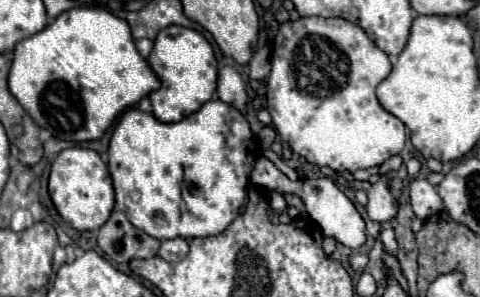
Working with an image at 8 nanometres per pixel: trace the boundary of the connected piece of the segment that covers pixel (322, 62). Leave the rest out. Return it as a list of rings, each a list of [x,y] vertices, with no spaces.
[[[321,16],[285,22],[273,38],[271,62],[271,76],[267,80],[267,110],[279,136],[289,142],[293,152],[305,156],[317,166],[329,166],[337,172],[355,172],[359,168],[381,166],[385,160],[403,150],[407,138],[405,124],[387,112],[375,96],[377,84],[391,72],[389,56],[379,50],[357,24],[343,18]]]

